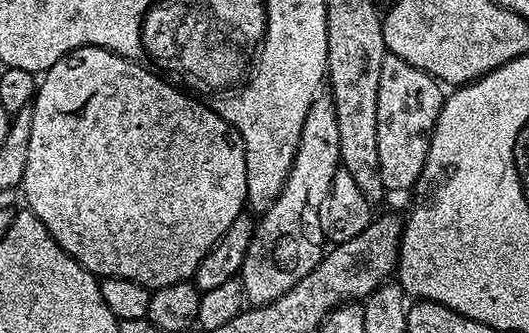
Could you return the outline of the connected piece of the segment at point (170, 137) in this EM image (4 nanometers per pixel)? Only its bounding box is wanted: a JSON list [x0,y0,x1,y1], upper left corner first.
[22,45,247,291]

